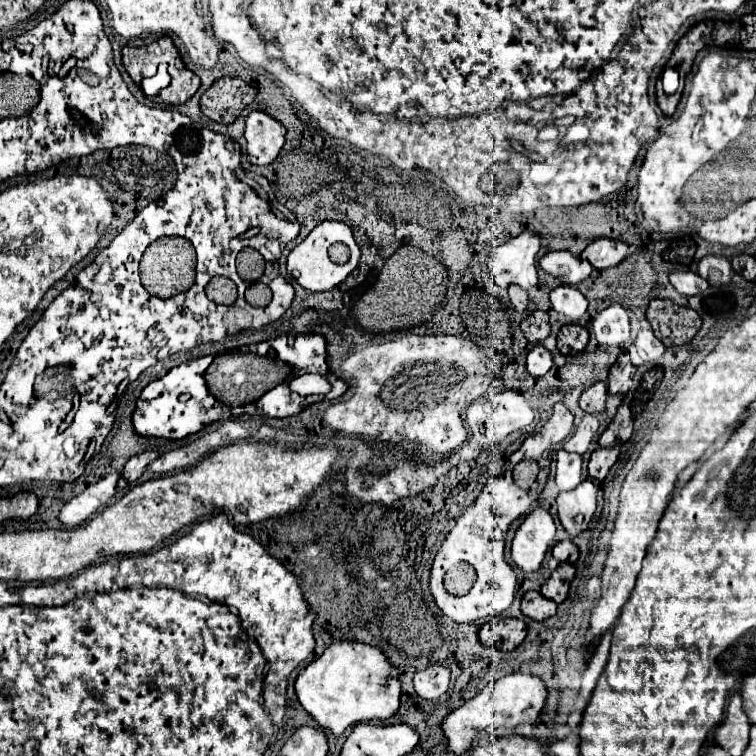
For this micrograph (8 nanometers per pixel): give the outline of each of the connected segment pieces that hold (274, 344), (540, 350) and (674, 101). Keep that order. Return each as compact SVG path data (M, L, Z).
M297 334L277 336L271 340L271 348L285 362L293 364L293 372L321 374L321 352L327 352L325 338L321 334Z
M537 344L529 354L527 354L527 372L533 376L543 376L549 372L553 364L551 352L547 348L543 348L541 344Z
M661 88L657 90L657 104L665 116L673 116L673 112L679 104L679 98L681 98L681 90L677 90L675 94L665 94Z

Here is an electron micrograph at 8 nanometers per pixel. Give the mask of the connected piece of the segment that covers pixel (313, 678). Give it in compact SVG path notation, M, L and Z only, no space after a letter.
M339 640L299 672L295 692L301 706L317 724L339 736L351 724L391 718L399 708L401 682L399 670L389 662L381 648Z

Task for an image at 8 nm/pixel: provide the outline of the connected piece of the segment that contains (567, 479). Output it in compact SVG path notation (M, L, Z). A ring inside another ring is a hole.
M559 450L557 454L557 476L559 490L573 490L581 482L581 456Z

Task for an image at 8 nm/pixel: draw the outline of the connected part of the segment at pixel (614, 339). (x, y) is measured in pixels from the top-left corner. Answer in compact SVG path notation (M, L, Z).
M611 304L593 320L593 336L603 346L623 346L629 340L629 316L619 304Z

